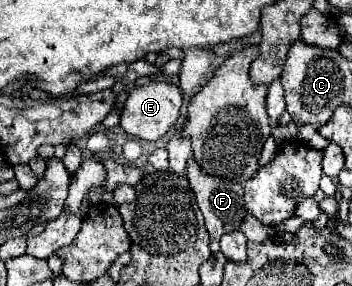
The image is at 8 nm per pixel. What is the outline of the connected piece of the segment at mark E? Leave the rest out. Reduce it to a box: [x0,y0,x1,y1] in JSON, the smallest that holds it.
[119,82,183,142]

